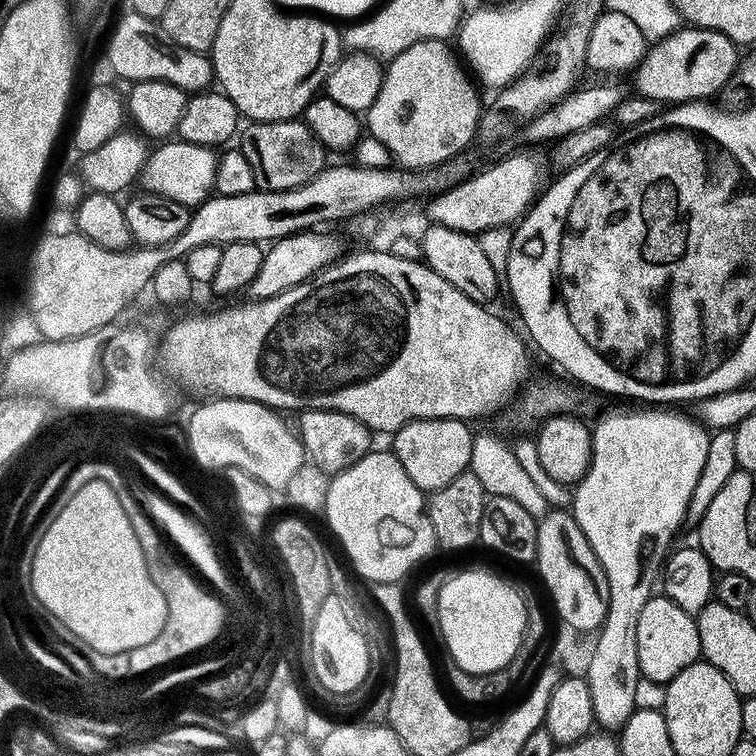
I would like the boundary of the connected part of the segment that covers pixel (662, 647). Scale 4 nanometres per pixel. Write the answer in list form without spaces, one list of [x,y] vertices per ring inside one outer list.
[[[663,594],[653,595],[646,606],[642,606],[642,614],[638,614],[636,645],[641,677],[645,681],[653,680],[659,686],[666,686],[679,672],[686,670],[686,666],[701,659],[695,619]]]

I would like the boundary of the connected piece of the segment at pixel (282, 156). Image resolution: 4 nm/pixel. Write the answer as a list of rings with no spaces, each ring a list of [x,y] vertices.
[[[303,119],[258,120],[243,125],[239,133],[238,151],[250,162],[254,182],[262,192],[285,192],[310,182],[324,171],[326,149]]]

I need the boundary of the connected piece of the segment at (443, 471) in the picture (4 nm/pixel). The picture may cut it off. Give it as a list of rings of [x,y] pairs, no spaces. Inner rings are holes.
[[[411,420],[403,424],[391,437],[391,451],[396,453],[402,470],[410,474],[410,482],[425,494],[437,492],[442,486],[454,482],[458,474],[469,471],[473,429],[462,420]]]

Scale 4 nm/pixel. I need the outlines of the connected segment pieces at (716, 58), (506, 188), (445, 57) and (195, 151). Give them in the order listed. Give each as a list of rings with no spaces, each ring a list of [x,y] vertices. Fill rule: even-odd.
[[[681,26],[645,51],[640,65],[634,70],[635,91],[651,100],[659,100],[664,106],[707,101],[733,79],[742,59],[741,53],[736,52],[739,52],[737,45],[726,38],[726,34],[709,28]]]
[[[512,154],[488,167],[473,179],[467,177],[456,187],[433,195],[426,203],[425,219],[450,230],[481,234],[489,228],[503,228],[519,221],[525,210],[539,197],[542,170],[530,154]]]
[[[423,39],[422,42],[416,42],[413,46],[408,47],[392,58],[385,69],[384,80],[382,86],[379,88],[378,97],[368,108],[365,113],[364,120],[366,123],[367,131],[369,135],[378,138],[384,146],[386,146],[391,159],[401,168],[408,168],[412,171],[420,171],[425,168],[433,168],[444,162],[449,162],[451,159],[455,159],[458,155],[462,154],[462,150],[477,137],[480,125],[481,115],[484,110],[484,106],[480,104],[480,98],[477,90],[474,88],[475,83],[469,76],[469,73],[465,70],[463,63],[459,60],[457,53],[449,47],[450,44],[447,41],[438,39]]]
[[[179,138],[169,139],[161,148],[153,147],[140,170],[138,184],[145,193],[161,196],[195,209],[197,204],[213,195],[216,186],[217,153],[211,147],[191,144]],[[213,152],[213,153],[212,153]]]

